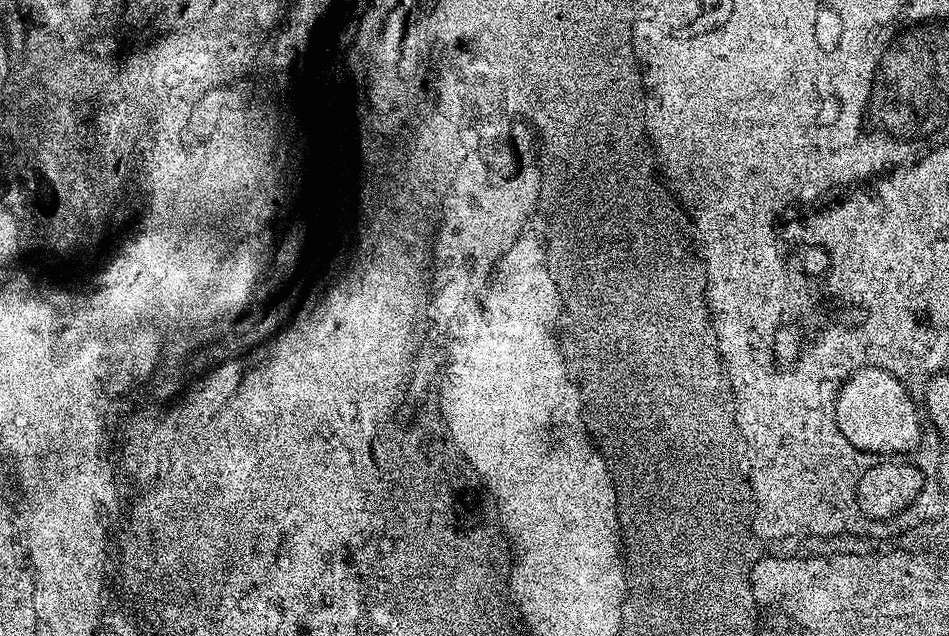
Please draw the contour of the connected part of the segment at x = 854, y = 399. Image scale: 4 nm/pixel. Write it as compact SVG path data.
M859 368L844 381L836 400L836 421L849 445L860 452L877 452L880 458L891 457L891 452L919 449L919 417L903 382L887 368Z

